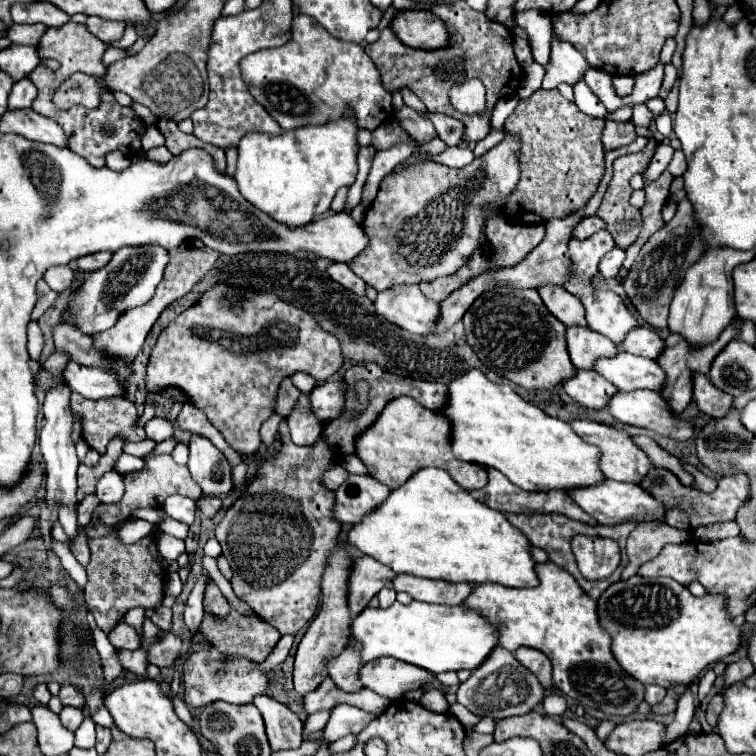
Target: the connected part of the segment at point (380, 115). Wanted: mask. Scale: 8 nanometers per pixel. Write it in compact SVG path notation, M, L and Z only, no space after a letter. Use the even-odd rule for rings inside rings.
M306 15L294 17L294 37L290 43L278 49L264 49L248 55L242 59L242 77L248 83L252 95L256 101L280 123L284 131L308 127L308 125L326 125L330 121L336 121L344 117L344 113L350 109L356 117L356 123L360 129L374 131L384 121L394 119L394 107L392 107L392 93L388 93L382 87L380 71L376 71L376 65L366 55L366 51L360 45L340 41L332 37L326 29L322 29L314 19Z

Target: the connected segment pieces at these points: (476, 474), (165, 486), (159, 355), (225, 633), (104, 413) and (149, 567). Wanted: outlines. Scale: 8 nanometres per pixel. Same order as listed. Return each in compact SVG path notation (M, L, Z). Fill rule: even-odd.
M398 397L386 405L378 421L356 441L356 455L368 467L370 475L390 489L398 489L418 469L440 467L466 491L482 489L488 483L488 471L476 463L464 463L452 455L450 449L450 419L442 413L428 411L412 397Z
M154 455L154 457L146 459L144 467L140 471L132 471L132 473L124 475L124 485L126 485L126 491L124 491L124 497L118 503L110 505L110 509L105 504L98 505L98 511L94 509L92 515L94 525L98 525L98 523L114 525L116 521L124 521L124 519L128 519L130 509L140 509L140 507L160 509L162 503L166 501L166 497L176 495L176 493L184 495L184 497L190 497L194 501L198 501L200 495L202 495L198 483L190 477L188 467L178 465L170 455Z
M210 287L202 299L178 315L158 337L148 361L146 389L160 393L164 387L184 389L190 403L206 413L208 421L222 433L226 443L244 455L252 455L260 447L260 427L276 413L278 387L284 377L302 371L318 383L330 379L344 365L340 343L334 335L320 331L306 311L268 293L236 291L232 287Z
M232 611L222 621L214 619L212 615L206 615L202 621L202 627L200 627L200 633L208 639L210 645L224 651L224 655L244 655L246 659L252 659L256 663L266 661L266 657L272 653L272 649L276 647L276 643L280 639L280 633L272 625L262 623L260 617L244 617L236 611Z
M74 393L72 395L72 409L78 411L82 417L82 433L84 433L84 441L96 449L98 453L106 453L106 445L114 439L120 437L124 441L144 441L144 429L138 427L138 411L136 405L126 401L126 399L100 399L100 401L88 401L82 395Z
M112 529L104 537L96 537L96 539L88 537L88 547L90 547L90 563L86 565L88 583L84 587L84 599L90 605L90 609L96 613L96 625L106 635L118 623L122 623L122 617L130 609L134 607L152 609L162 605L166 569L160 563L160 555L152 539L146 537L146 539L140 539L138 543L124 545L118 539L118 533Z

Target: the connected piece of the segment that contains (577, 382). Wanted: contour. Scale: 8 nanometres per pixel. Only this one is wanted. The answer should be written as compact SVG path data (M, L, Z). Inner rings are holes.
M578 371L576 377L562 383L562 389L588 409L606 409L618 389L596 371Z

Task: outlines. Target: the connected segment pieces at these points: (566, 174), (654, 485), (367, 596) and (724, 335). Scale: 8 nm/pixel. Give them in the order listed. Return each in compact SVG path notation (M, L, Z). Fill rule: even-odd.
M538 89L532 97L520 99L504 124L510 135L520 139L520 183L504 209L504 217L512 223L532 225L564 219L582 209L596 193L604 175L604 151L600 147L604 123L604 119L584 115L574 103L564 99L558 89Z
M652 469L648 473L648 479L644 479L642 487L656 495L656 499L660 499L664 505L670 507L668 515L666 515L666 523L670 527L676 529L684 529L684 531L696 531L700 525L710 525L710 523L722 523L722 521L732 521L738 513L738 509L750 499L750 479L744 473L734 473L734 475L726 475L718 481L718 487L714 493L702 493L696 489L688 489L684 485L680 485L680 481L676 479L674 473L666 471L666 469Z
M360 557L354 561L352 573L350 573L350 591L348 591L348 605L352 615L356 617L364 607L370 603L370 599L382 589L392 589L394 571L382 563L378 563L372 557Z
M740 317L732 319L732 323L720 333L720 337L718 337L714 343L704 345L704 347L690 347L690 345L686 343L686 339L684 339L682 335L678 335L678 333L670 333L670 335L666 337L666 349L664 349L664 353L662 353L656 361L660 363L660 367L664 367L664 371L666 371L666 375L668 375L668 383L666 383L664 391L662 391L662 395L666 397L668 405L672 407L674 413L682 413L682 411L686 409L686 405L692 401L692 375L694 375L694 373L706 375L706 373L710 371L710 365L712 365L714 357L726 347L726 343L730 343L730 341L738 335L740 323L744 323L744 319L740 319Z

